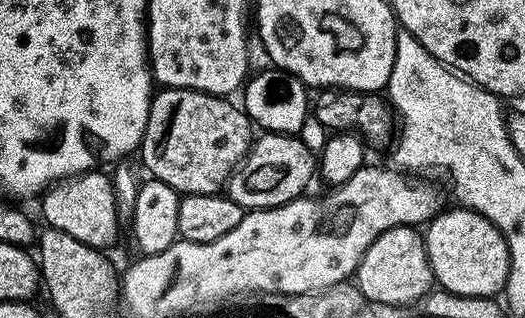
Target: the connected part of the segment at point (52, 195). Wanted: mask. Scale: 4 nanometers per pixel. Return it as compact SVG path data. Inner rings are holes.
M92 171L52 185L42 198L42 220L50 228L65 231L65 235L73 235L73 239L89 247L107 251L121 232L112 178L103 171Z

